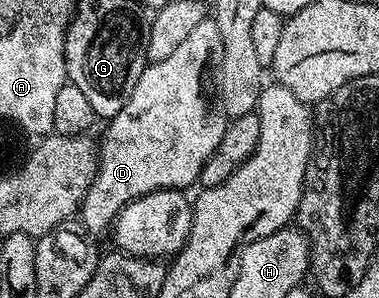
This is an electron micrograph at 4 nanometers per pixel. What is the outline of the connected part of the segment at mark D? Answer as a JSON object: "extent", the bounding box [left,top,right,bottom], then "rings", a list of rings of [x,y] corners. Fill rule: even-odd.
{"extent":[79,17,226,232],"rings":[[[207,17],[199,25],[195,25],[195,30],[183,40],[183,42],[175,48],[175,53],[171,53],[171,57],[165,58],[158,63],[149,63],[143,69],[143,73],[139,77],[139,81],[135,85],[135,89],[131,93],[131,97],[127,101],[127,105],[123,105],[123,109],[119,109],[119,113],[108,120],[105,136],[99,139],[99,154],[97,156],[97,166],[93,172],[93,184],[89,186],[89,191],[83,197],[79,208],[79,223],[86,232],[93,231],[108,232],[113,226],[113,221],[117,214],[127,206],[131,201],[135,201],[139,197],[143,197],[152,191],[171,191],[174,189],[189,189],[192,183],[196,184],[201,178],[201,170],[207,161],[207,157],[211,157],[211,153],[215,153],[215,145],[219,145],[219,141],[223,137],[226,129],[224,122],[220,123],[217,119],[209,116],[209,107],[205,104],[205,91],[201,88],[201,82],[205,79],[205,66],[209,63],[209,50],[220,48],[219,29],[217,28],[216,18]]]}

